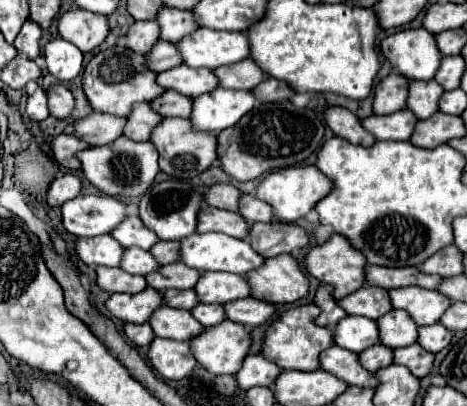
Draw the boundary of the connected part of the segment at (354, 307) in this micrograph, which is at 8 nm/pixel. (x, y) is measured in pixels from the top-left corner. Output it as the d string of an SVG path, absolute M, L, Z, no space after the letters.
M363 285L361 289L357 289L357 293L339 299L337 305L343 307L347 315L361 315L367 319L379 319L391 309L389 293L381 287L369 287L369 285Z

